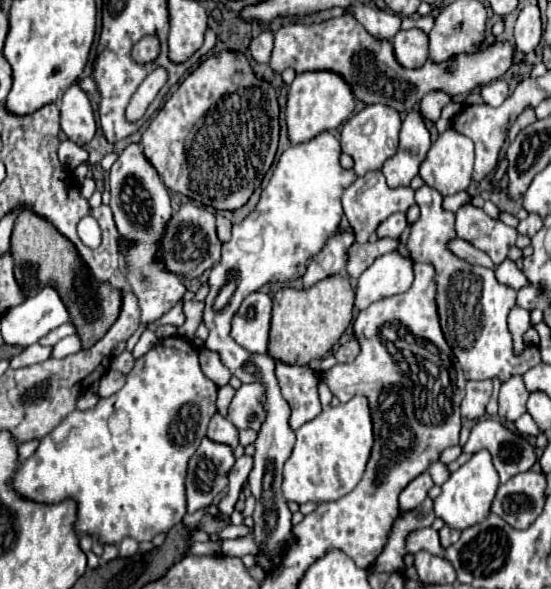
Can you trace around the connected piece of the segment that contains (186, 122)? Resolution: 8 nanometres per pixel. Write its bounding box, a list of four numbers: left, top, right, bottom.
[142,50,280,210]

